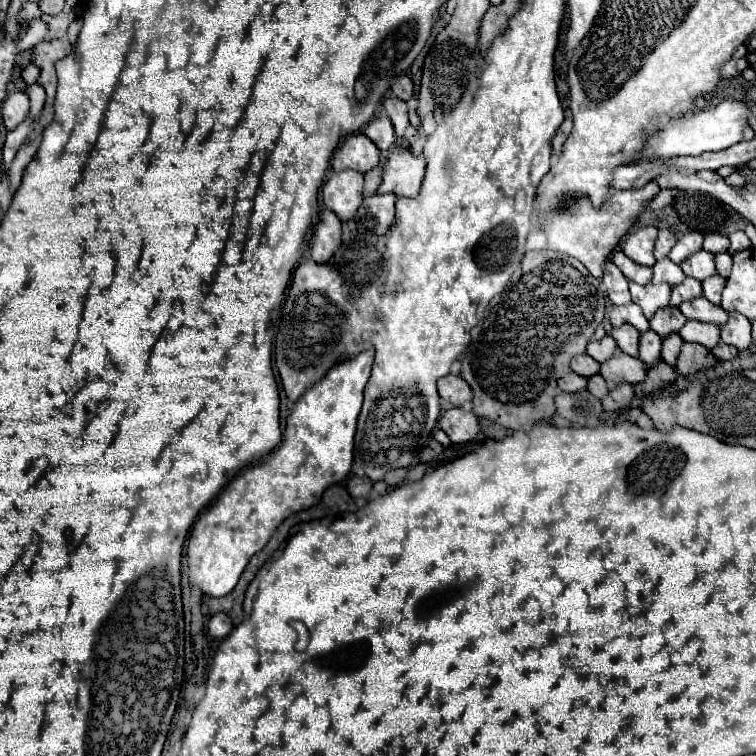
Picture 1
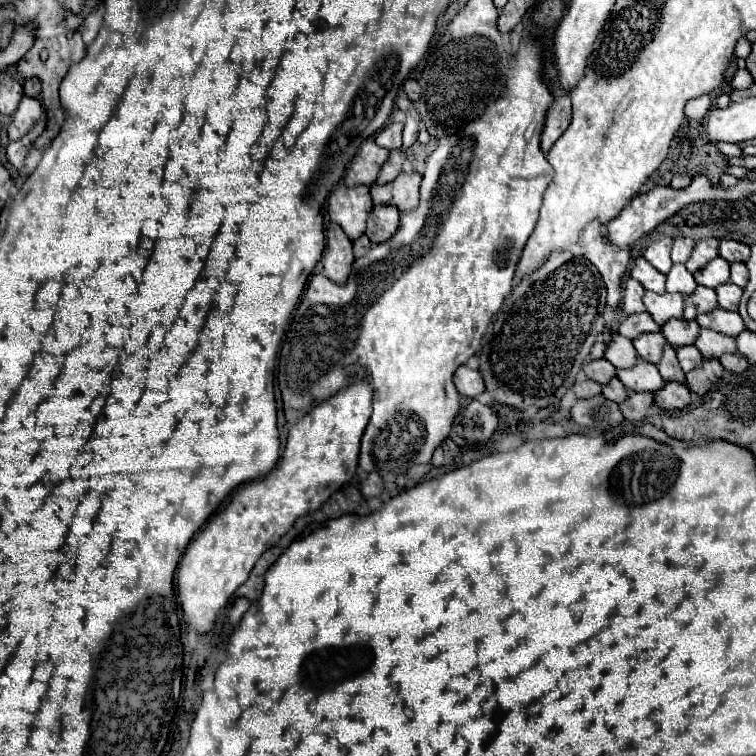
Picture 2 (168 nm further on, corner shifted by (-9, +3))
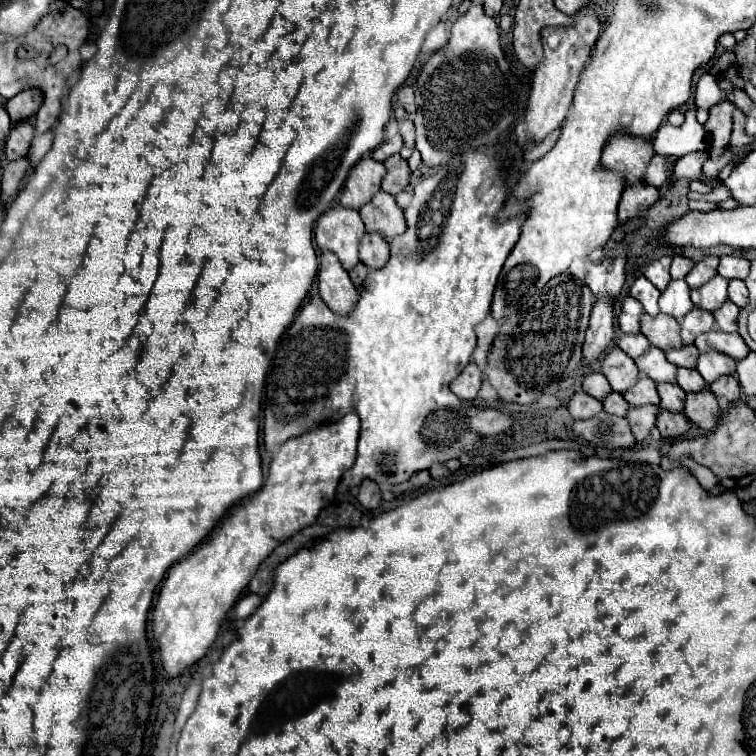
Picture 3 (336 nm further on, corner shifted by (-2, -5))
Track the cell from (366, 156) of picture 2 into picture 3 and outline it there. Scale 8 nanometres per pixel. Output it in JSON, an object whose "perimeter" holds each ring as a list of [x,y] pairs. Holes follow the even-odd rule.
{"perimeter":[[[364,157],[360,163],[354,165],[354,169],[348,175],[340,193],[340,205],[360,209],[362,205],[370,203],[370,199],[380,191],[384,175],[386,175],[384,163],[374,161],[372,157]]]}

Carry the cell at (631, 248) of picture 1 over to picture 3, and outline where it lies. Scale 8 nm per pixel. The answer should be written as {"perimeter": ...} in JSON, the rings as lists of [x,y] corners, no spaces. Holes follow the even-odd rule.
{"perimeter":[[[662,257],[654,263],[650,263],[644,273],[648,277],[648,281],[652,281],[660,291],[664,291],[672,279],[670,277],[670,263],[672,263],[672,257]]]}

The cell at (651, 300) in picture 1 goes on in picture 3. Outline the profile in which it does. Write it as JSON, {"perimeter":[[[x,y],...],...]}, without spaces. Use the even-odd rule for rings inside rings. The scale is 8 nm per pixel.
{"perimeter":[[[642,315],[640,319],[642,325],[642,335],[650,341],[650,345],[662,349],[662,351],[670,351],[670,349],[680,349],[682,341],[680,341],[680,325],[676,319],[670,319],[666,315],[658,315],[658,317],[650,317],[650,315]]]}

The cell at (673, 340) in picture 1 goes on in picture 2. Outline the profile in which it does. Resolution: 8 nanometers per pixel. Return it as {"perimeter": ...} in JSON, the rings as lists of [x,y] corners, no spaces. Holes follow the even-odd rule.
{"perimeter":[[[683,345],[683,347],[675,347],[677,351],[677,359],[679,359],[679,365],[685,373],[689,373],[697,363],[701,363],[703,355],[699,353],[699,349],[695,345]]]}

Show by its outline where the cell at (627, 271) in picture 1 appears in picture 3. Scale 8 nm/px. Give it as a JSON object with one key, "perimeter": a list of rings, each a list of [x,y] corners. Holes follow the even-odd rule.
{"perimeter":[[[638,277],[630,289],[630,295],[634,299],[638,299],[642,305],[644,305],[644,311],[652,317],[656,317],[660,311],[658,311],[658,297],[660,297],[660,291],[646,279],[646,277]]]}

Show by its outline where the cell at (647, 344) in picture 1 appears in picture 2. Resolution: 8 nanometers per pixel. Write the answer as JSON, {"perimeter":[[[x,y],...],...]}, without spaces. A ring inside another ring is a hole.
{"perimeter":[[[669,343],[663,349],[663,355],[661,355],[661,361],[657,363],[657,369],[659,369],[659,373],[665,381],[677,379],[677,381],[685,383],[685,373],[681,371],[681,367],[677,363],[677,357],[675,357],[675,349]]]}

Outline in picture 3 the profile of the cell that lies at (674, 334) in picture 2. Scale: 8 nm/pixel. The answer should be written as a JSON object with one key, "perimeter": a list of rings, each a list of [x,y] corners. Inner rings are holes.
{"perimeter":[[[690,345],[690,347],[682,347],[680,351],[668,351],[668,353],[666,353],[666,359],[668,359],[670,363],[674,363],[676,367],[696,369],[698,355],[700,355],[700,351],[698,351],[694,345]]]}

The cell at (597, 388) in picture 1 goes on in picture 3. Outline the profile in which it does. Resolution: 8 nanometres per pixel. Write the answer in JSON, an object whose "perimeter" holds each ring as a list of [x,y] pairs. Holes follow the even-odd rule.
{"perimeter":[[[610,393],[606,399],[604,399],[604,411],[606,413],[610,413],[610,415],[620,415],[620,417],[624,417],[626,413],[628,413],[628,403],[626,403],[626,399],[622,397],[622,395],[618,395],[618,393]]]}

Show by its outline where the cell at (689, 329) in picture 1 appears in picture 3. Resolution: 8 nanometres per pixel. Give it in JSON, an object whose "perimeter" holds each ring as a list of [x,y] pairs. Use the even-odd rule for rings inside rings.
{"perimeter":[[[708,351],[708,353],[700,353],[696,369],[706,383],[714,383],[722,375],[734,375],[736,361],[718,351]]]}

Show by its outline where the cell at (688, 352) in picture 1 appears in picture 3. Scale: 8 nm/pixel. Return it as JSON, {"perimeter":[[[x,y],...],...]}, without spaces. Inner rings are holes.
{"perimeter":[[[708,389],[700,391],[700,393],[688,393],[684,415],[688,417],[688,421],[696,423],[700,429],[712,431],[714,425],[718,423],[718,417],[720,417],[718,401]]]}

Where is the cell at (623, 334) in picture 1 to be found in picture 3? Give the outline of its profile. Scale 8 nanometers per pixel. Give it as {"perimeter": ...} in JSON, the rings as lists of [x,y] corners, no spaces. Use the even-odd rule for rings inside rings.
{"perimeter":[[[652,347],[646,355],[638,357],[636,367],[656,383],[676,383],[678,367],[668,363],[666,355],[656,347]]]}

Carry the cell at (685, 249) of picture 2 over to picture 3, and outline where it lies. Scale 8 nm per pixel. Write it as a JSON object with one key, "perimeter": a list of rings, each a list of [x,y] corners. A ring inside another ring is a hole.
{"perimeter":[[[676,255],[676,257],[674,257],[674,261],[672,261],[672,269],[670,269],[672,279],[684,279],[684,277],[690,273],[690,269],[692,269],[692,267],[694,267],[694,263],[692,263],[688,257]]]}

